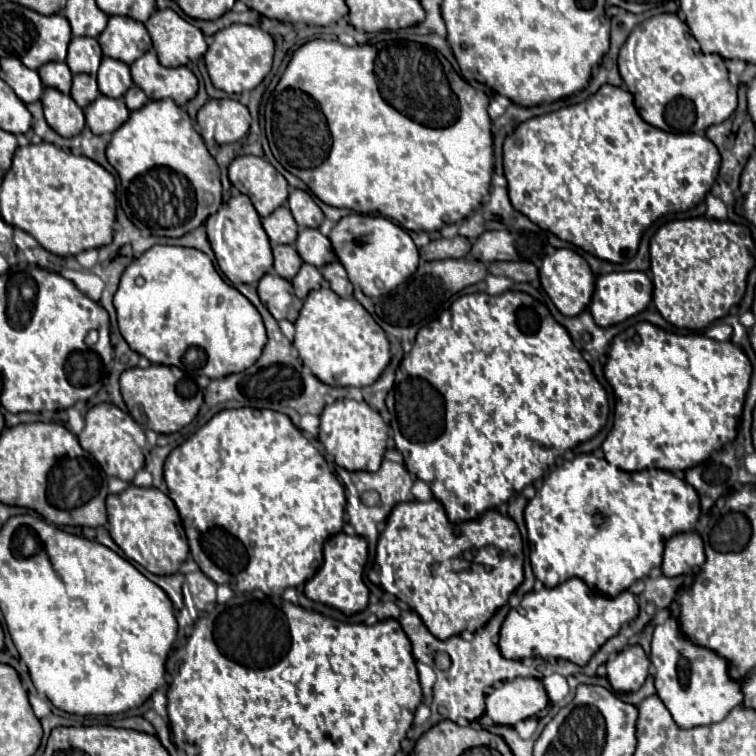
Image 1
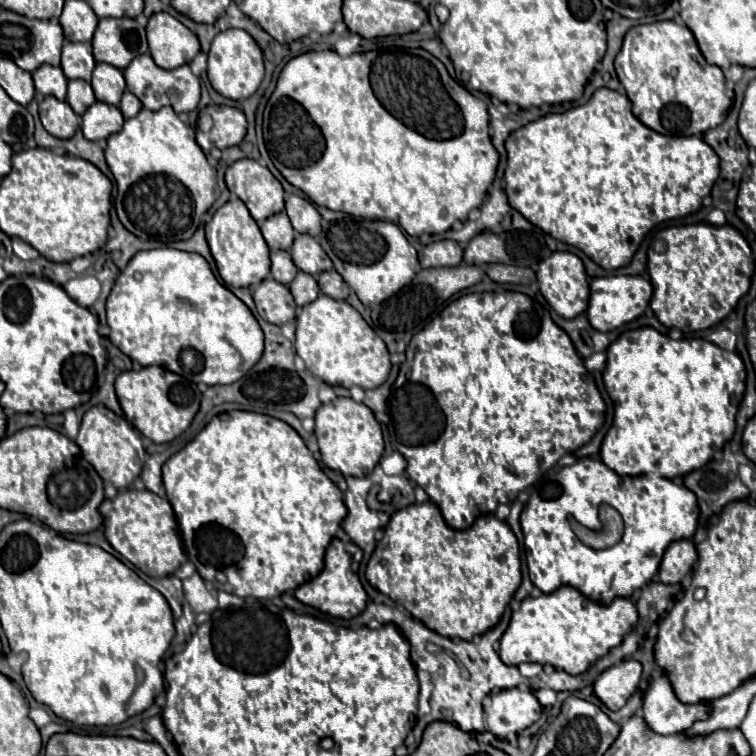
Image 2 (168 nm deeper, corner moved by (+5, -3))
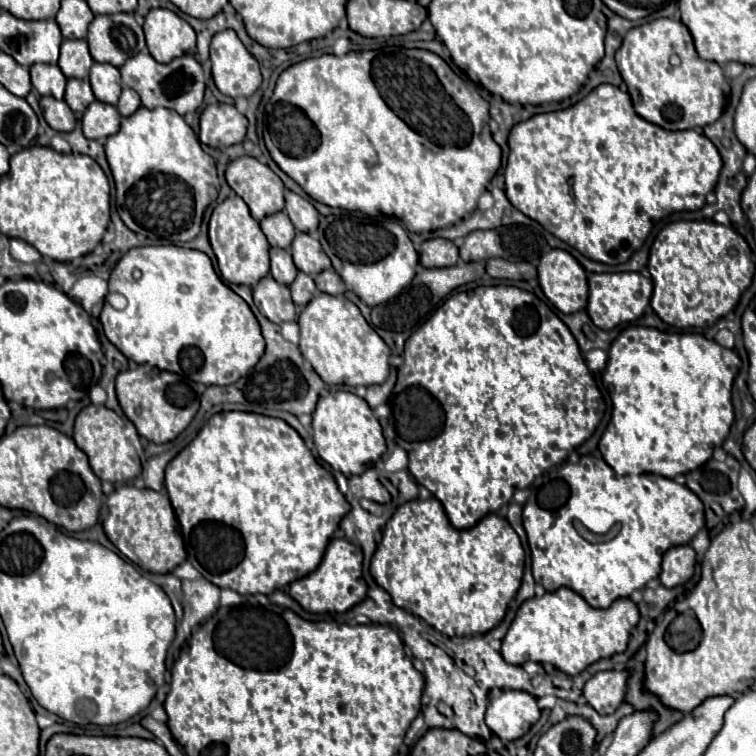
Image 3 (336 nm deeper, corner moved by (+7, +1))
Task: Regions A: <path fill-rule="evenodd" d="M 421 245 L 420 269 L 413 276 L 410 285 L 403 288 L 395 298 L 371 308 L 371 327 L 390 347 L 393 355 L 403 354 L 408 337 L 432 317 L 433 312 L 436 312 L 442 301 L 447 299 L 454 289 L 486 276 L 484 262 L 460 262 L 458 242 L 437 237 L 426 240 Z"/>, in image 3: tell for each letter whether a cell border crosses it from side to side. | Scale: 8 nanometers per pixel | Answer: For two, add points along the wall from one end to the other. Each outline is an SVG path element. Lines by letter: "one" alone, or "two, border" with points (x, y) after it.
A: two, border (459, 262), (443, 267), (423, 266), (420, 268)

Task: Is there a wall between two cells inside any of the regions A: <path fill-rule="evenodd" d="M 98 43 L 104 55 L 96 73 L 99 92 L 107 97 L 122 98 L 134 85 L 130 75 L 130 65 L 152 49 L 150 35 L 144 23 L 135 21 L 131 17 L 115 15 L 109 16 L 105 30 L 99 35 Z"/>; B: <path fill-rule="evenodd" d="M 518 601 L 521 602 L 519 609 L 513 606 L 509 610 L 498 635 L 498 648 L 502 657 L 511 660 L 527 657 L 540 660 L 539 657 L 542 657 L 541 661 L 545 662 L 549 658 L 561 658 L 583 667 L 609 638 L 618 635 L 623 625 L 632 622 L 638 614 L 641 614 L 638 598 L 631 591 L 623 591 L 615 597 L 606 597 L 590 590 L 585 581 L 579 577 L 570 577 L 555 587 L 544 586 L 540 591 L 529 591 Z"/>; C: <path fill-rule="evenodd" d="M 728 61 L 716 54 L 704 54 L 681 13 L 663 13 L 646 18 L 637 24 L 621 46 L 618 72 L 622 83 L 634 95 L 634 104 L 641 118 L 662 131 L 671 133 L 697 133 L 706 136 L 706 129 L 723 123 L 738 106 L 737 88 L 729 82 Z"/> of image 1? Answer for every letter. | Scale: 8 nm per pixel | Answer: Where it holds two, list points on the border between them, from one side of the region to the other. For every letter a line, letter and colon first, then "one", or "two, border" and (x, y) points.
A: two, border (104, 57), (117, 58), (129, 65)
B: one
C: one

